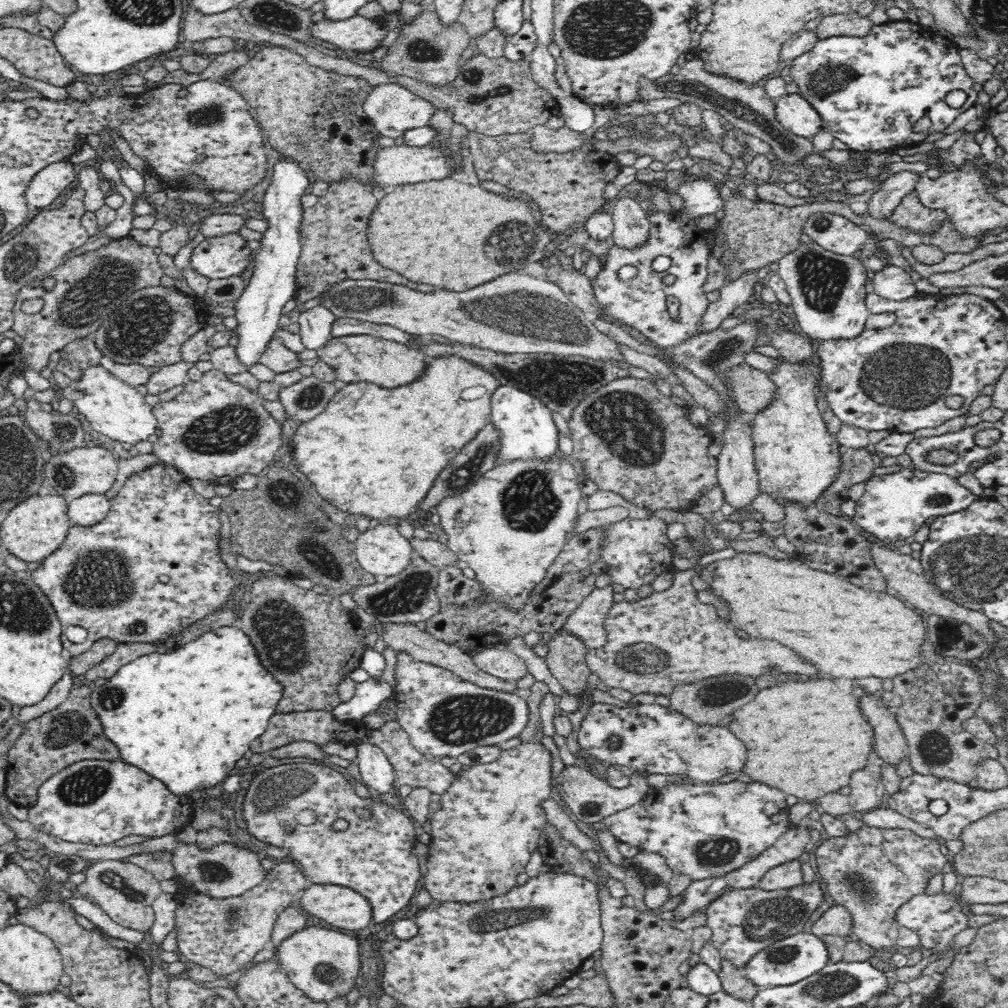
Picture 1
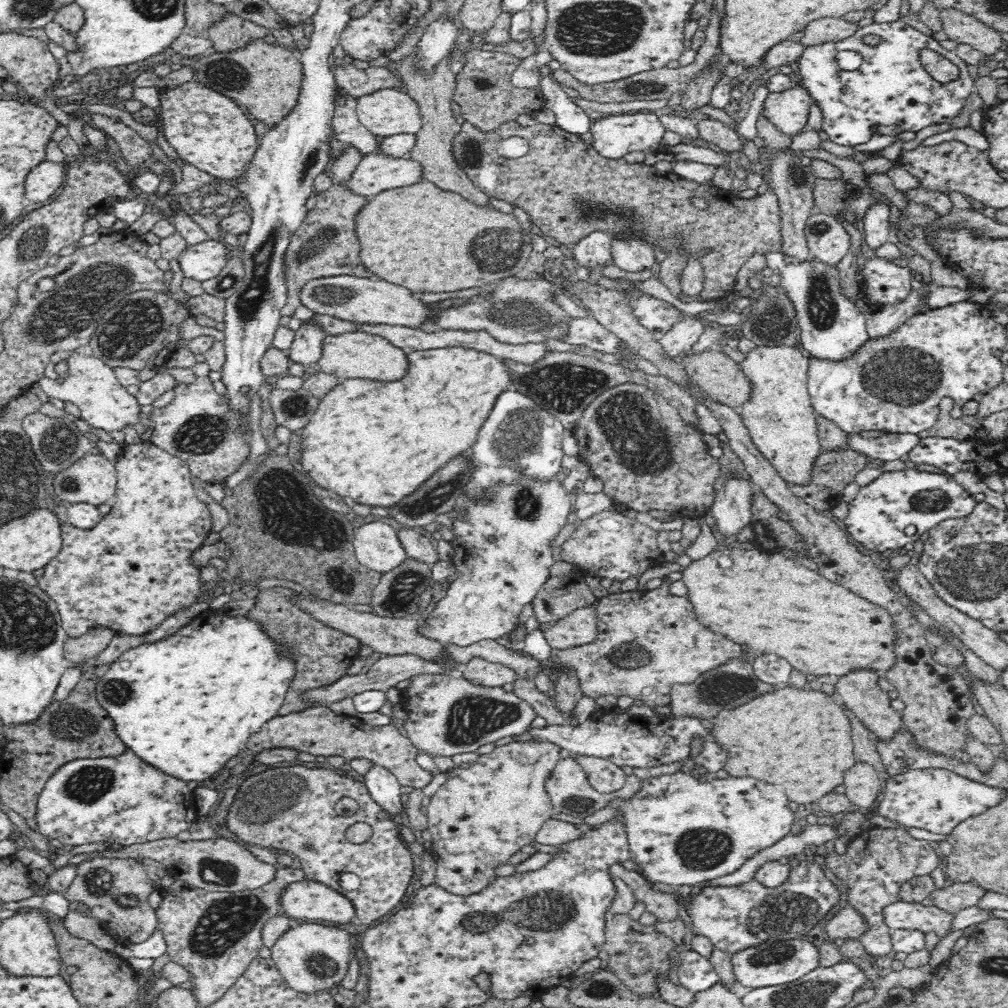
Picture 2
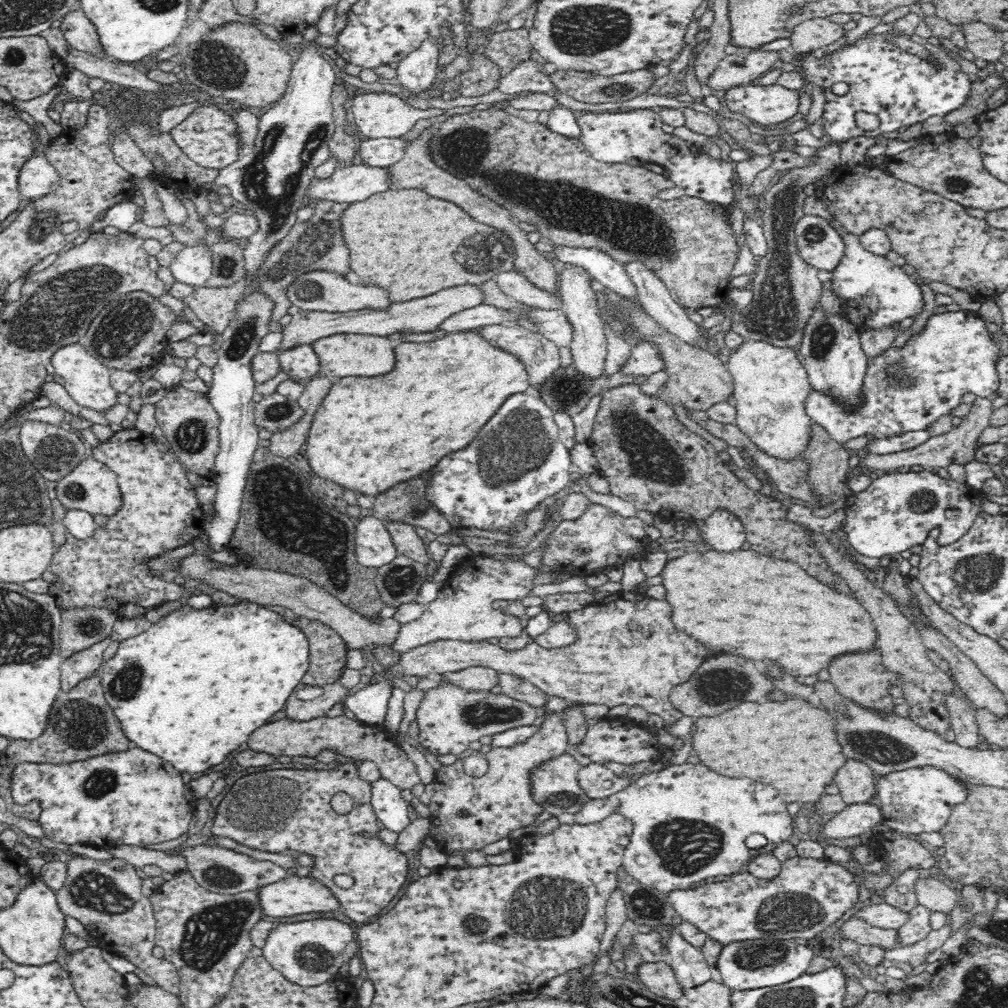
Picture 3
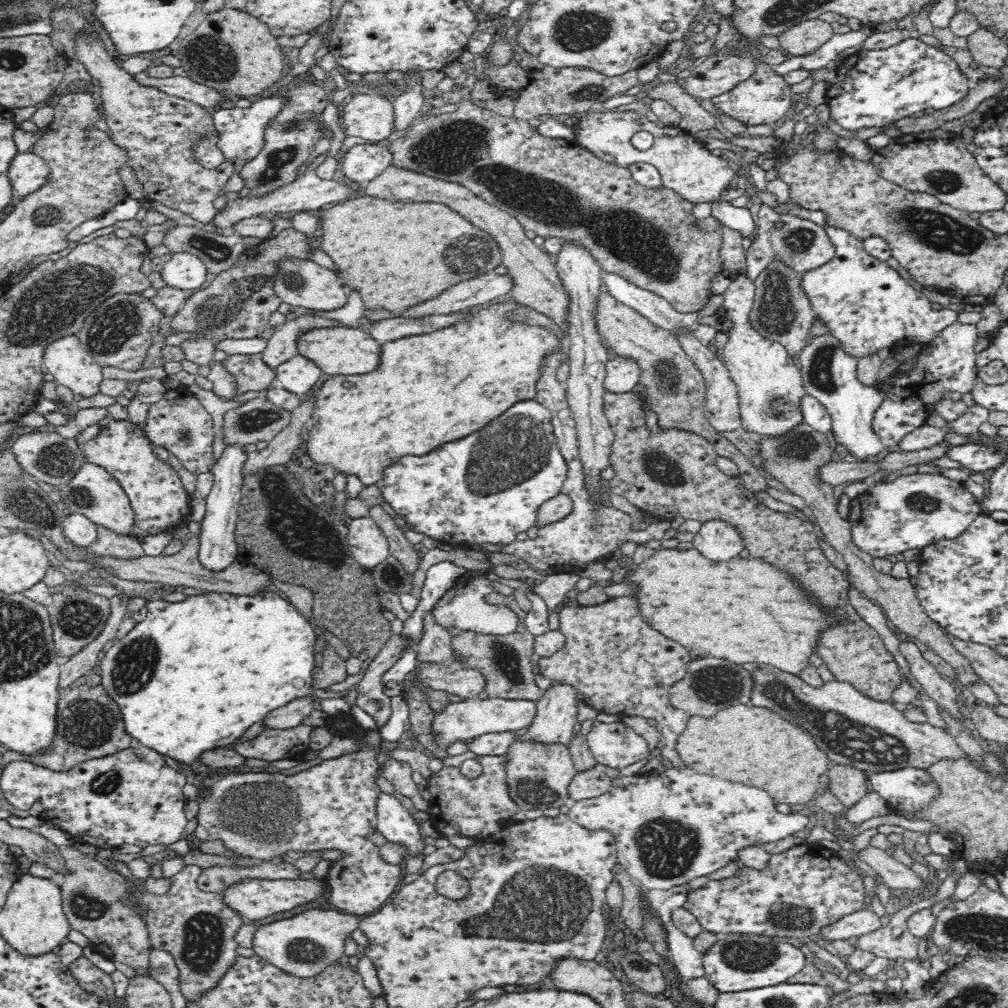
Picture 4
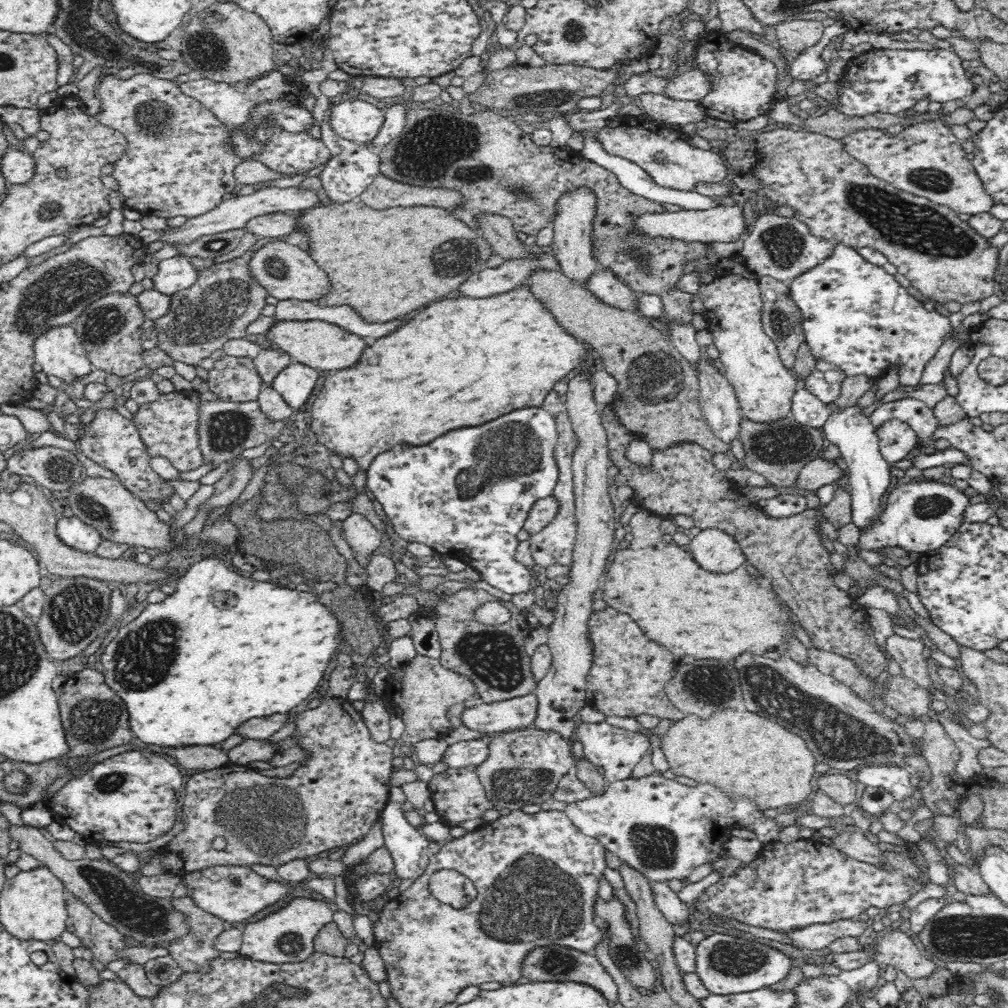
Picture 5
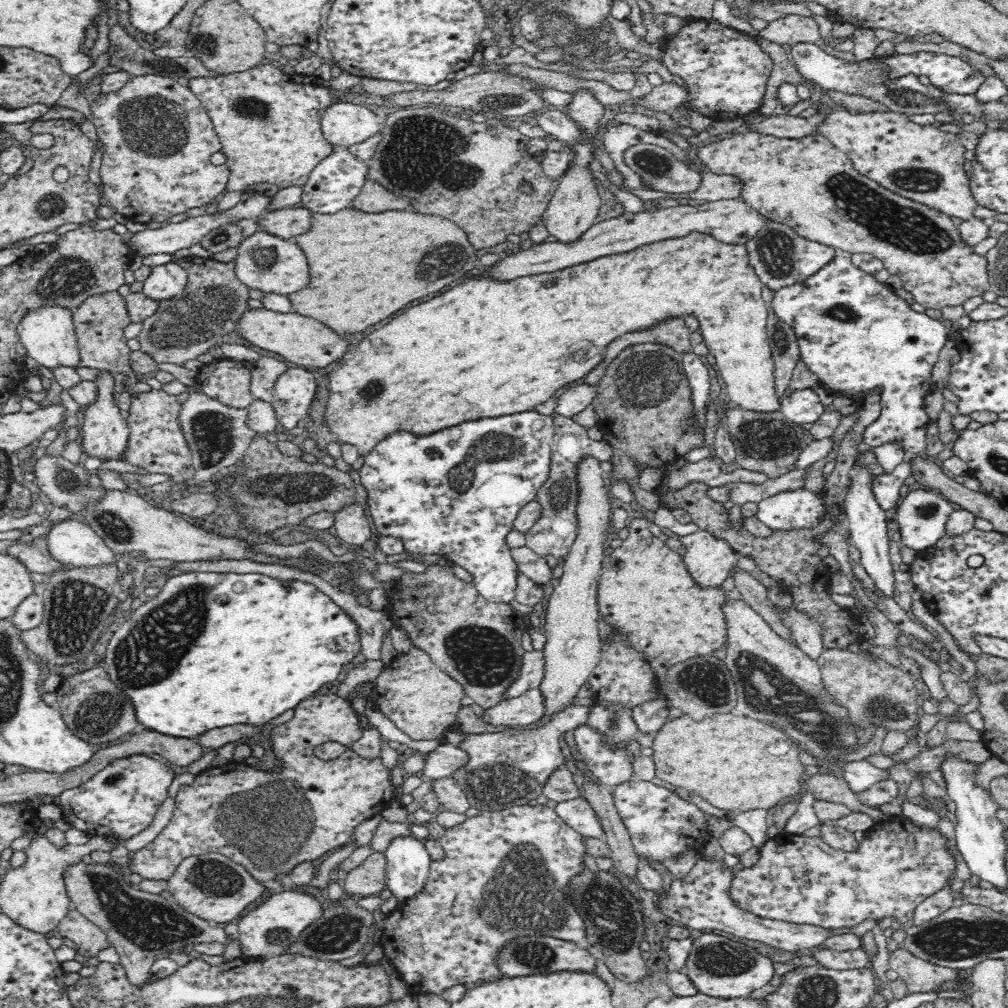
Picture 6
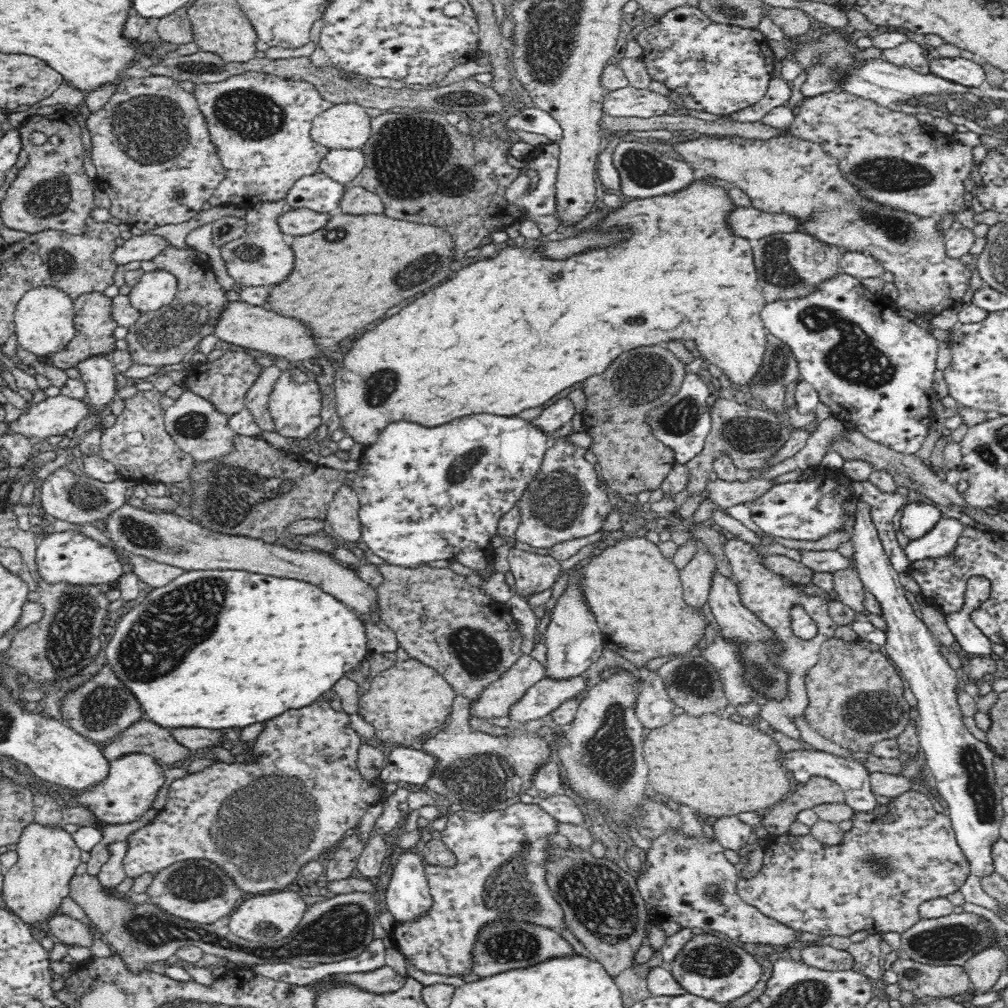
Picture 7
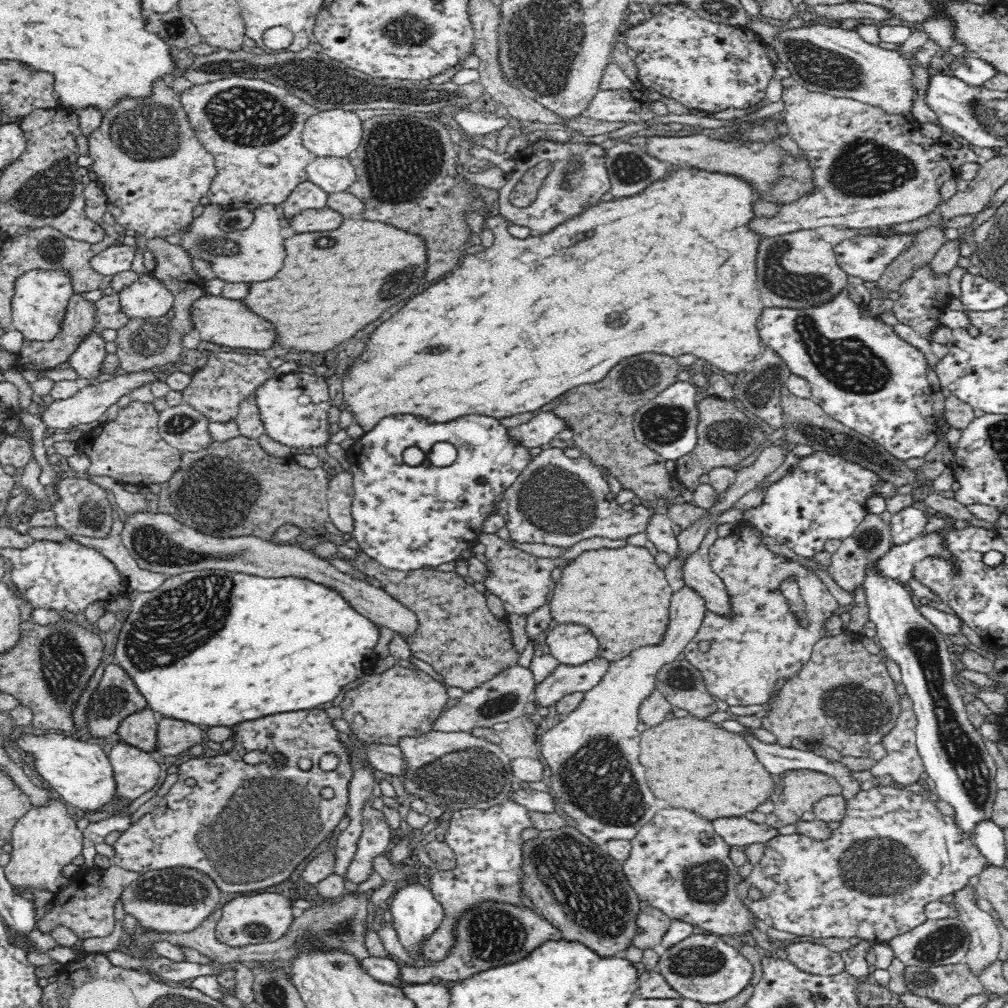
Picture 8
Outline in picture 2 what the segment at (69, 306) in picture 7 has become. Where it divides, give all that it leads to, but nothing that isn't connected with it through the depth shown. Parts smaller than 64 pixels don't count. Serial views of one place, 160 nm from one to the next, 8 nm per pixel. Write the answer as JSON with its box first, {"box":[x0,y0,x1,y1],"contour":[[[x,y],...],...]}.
{"box":[38,352,143,432],"contour":[[[76,352],[67,355],[67,359],[70,372],[64,382],[58,385],[55,380],[46,376],[38,380],[38,384],[48,397],[57,398],[62,402],[72,402],[80,408],[80,416],[88,426],[104,432],[124,432],[126,428],[134,428],[136,424],[140,424],[143,416],[141,404],[120,383],[113,367],[104,364],[99,358],[81,356]]]}

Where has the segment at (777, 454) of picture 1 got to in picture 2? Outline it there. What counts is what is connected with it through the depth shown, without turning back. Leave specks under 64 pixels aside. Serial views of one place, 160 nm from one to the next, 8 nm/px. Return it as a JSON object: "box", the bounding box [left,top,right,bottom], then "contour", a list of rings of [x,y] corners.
{"box":[738,346,823,484],"contour":[[[758,346],[738,362],[754,383],[752,398],[739,409],[753,446],[786,483],[812,484],[814,462],[823,448],[808,390],[809,356],[791,346]]]}

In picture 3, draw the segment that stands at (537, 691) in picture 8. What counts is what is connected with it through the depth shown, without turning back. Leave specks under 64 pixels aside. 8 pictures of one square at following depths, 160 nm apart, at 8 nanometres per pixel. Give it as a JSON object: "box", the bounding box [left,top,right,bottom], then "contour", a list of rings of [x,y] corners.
{"box":[415,679,539,756],"contour":[[[438,679],[438,686],[424,691],[424,698],[417,709],[415,720],[418,723],[418,739],[415,745],[421,744],[423,750],[434,754],[434,756],[444,756],[445,754],[462,754],[470,748],[472,742],[480,740],[482,736],[493,736],[506,732],[512,728],[528,726],[539,721],[536,710],[527,702],[515,700],[506,694],[492,694],[488,690],[465,690],[456,684],[450,684],[448,680]]]}

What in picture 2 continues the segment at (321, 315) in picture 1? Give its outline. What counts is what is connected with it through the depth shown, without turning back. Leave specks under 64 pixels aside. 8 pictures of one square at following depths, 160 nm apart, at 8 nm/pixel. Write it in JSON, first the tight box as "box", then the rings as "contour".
{"box":[288,319,326,366],"contour":[[[308,319],[295,331],[295,340],[288,351],[292,362],[308,366],[317,362],[323,354],[323,342],[326,329],[316,319]]]}

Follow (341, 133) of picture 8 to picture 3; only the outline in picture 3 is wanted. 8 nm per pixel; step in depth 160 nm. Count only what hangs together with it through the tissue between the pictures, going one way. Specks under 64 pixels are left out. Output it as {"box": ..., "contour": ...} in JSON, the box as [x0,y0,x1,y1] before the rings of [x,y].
{"box":[349,92,444,139],"contour":[[[365,92],[349,101],[349,113],[357,133],[362,137],[366,137],[366,139],[374,139],[400,138],[408,134],[408,132],[412,132],[412,128],[416,126],[416,122],[442,115],[444,111],[434,108],[418,110],[418,108],[411,106],[403,95],[369,94]]]}

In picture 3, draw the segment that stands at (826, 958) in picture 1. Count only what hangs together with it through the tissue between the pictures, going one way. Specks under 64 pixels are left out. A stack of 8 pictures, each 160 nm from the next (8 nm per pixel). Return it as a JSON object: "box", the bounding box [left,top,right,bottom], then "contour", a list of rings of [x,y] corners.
{"box":[716,939,814,990],"contour":[[[764,939],[746,942],[732,942],[722,948],[716,968],[722,975],[722,982],[732,990],[770,988],[800,978],[808,970],[814,954],[803,941],[795,939]]]}

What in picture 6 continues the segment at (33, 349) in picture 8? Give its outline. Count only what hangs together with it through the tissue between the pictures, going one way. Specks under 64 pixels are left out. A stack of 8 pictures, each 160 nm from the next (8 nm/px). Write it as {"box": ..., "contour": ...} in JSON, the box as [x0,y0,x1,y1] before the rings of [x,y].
{"box":[73,291,133,380],"contour":[[[112,291],[106,294],[98,294],[87,298],[73,309],[73,323],[78,337],[80,350],[80,366],[95,368],[110,374],[125,374],[129,380],[133,378],[132,350],[128,348],[128,339],[124,336],[124,328],[132,322],[126,299],[120,296],[120,292]]]}

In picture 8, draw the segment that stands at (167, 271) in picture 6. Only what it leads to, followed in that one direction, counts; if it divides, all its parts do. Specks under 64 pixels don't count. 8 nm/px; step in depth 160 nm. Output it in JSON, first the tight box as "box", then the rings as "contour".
{"box":[119,275,174,317],"contour":[[[140,275],[138,280],[119,293],[122,311],[134,317],[161,317],[174,304],[174,294],[164,281],[150,275]]]}

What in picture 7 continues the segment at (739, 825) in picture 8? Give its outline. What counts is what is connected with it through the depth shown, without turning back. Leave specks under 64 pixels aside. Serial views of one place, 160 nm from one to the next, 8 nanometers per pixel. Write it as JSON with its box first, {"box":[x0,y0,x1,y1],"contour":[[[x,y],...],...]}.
{"box":[713,816,753,851],"contour":[[[737,816],[719,817],[713,824],[715,840],[726,850],[739,851],[750,843],[753,829]]]}

